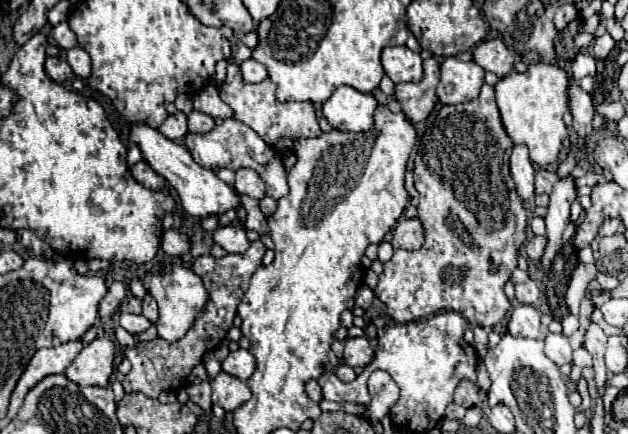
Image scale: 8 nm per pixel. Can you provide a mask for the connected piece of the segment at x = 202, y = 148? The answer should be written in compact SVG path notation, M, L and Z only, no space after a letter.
M226 118L220 124L216 124L210 132L206 134L186 134L186 148L196 150L204 162L212 162L216 166L206 166L208 170L220 170L220 168L254 168L262 180L266 182L266 194L272 198L282 198L288 192L288 182L286 182L286 168L282 164L282 156L276 154L252 128L242 124L236 118Z

